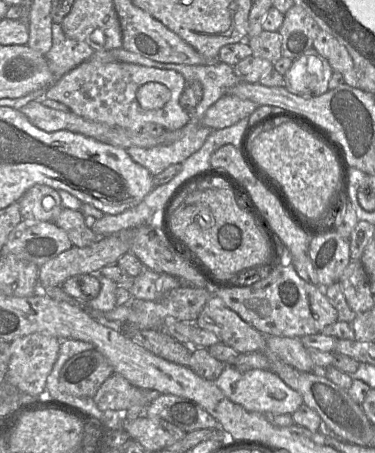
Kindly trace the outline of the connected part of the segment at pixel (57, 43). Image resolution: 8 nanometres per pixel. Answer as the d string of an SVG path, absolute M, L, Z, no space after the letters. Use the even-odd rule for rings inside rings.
M52 23L52 46L45 55L54 79L59 79L82 62L90 59L94 50L85 42L68 38L60 23Z

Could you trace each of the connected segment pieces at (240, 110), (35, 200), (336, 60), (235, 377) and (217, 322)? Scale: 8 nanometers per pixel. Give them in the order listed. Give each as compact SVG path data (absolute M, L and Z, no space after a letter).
M224 95L210 106L202 117L202 124L212 130L234 125L249 116L259 107L253 101L234 95Z
M41 184L30 187L18 203L24 220L55 221L64 209L58 191Z
M320 30L313 42L313 48L328 61L333 72L343 75L345 84L358 88L353 60L346 47L334 36Z
M225 365L224 370L214 382L230 401L250 412L292 415L304 404L302 396L287 386L271 370L238 370L231 365Z
M214 294L203 307L195 324L199 329L213 332L221 343L239 354L264 352L267 348L265 336L227 308Z

